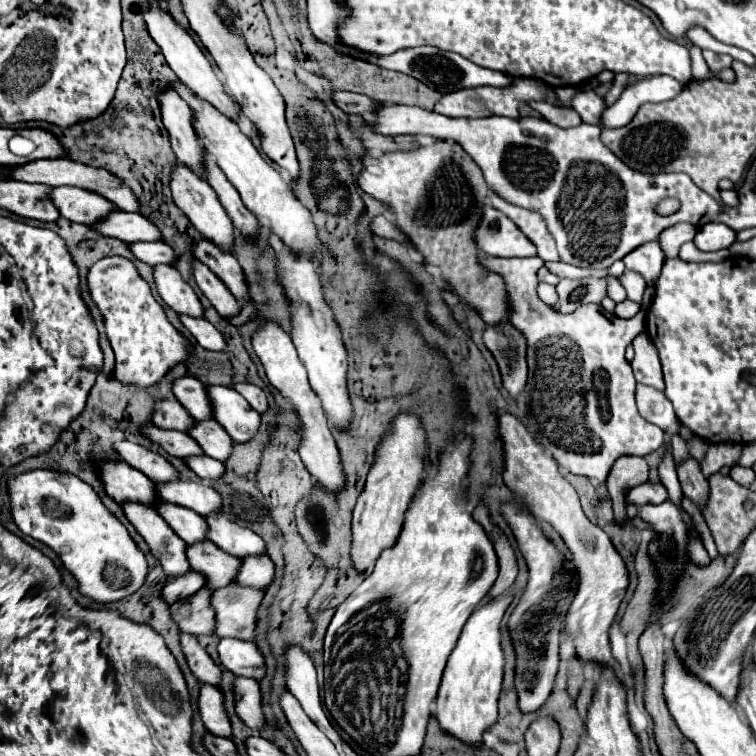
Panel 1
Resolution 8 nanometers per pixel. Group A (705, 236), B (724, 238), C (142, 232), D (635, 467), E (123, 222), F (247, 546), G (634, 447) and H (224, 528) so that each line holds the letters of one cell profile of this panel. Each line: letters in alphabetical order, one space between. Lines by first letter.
A B
C E
D
F H
G

